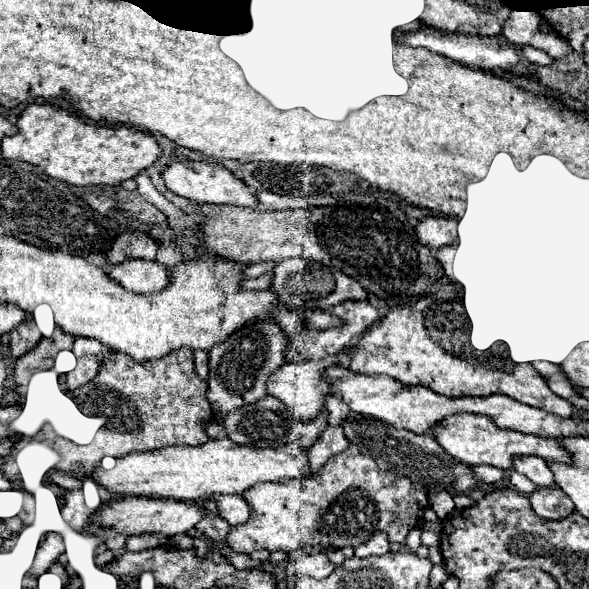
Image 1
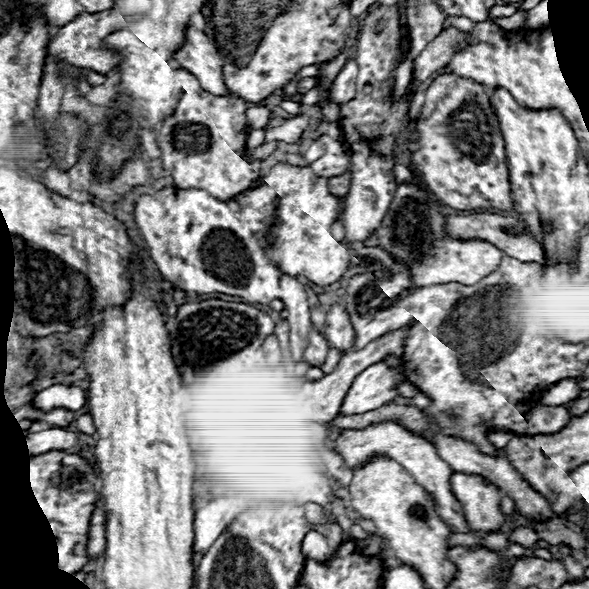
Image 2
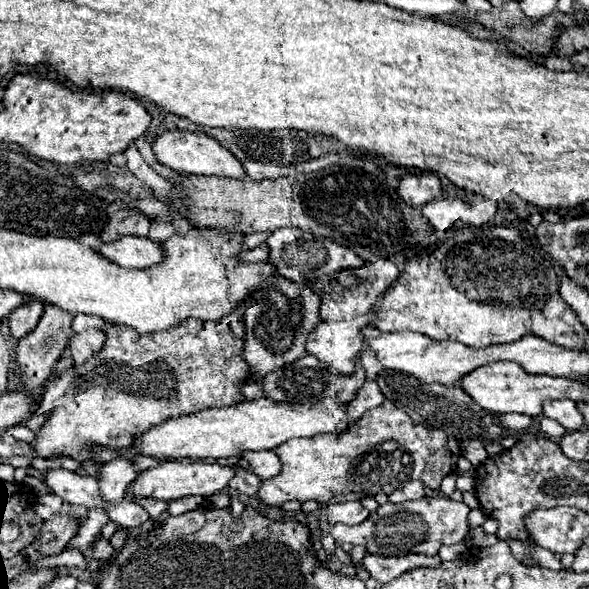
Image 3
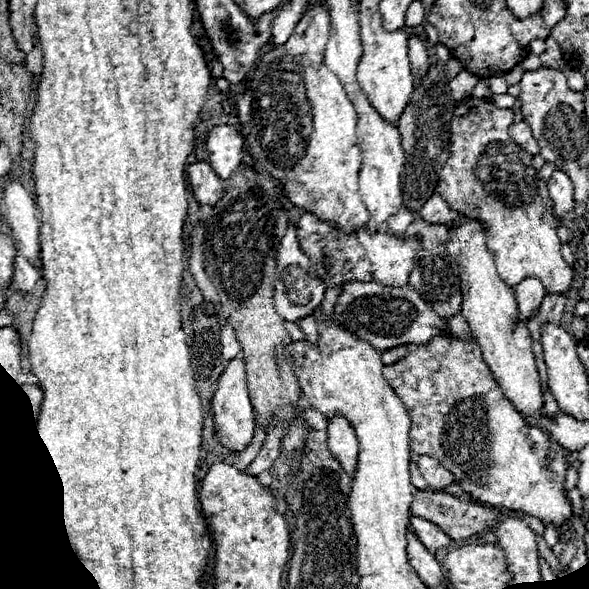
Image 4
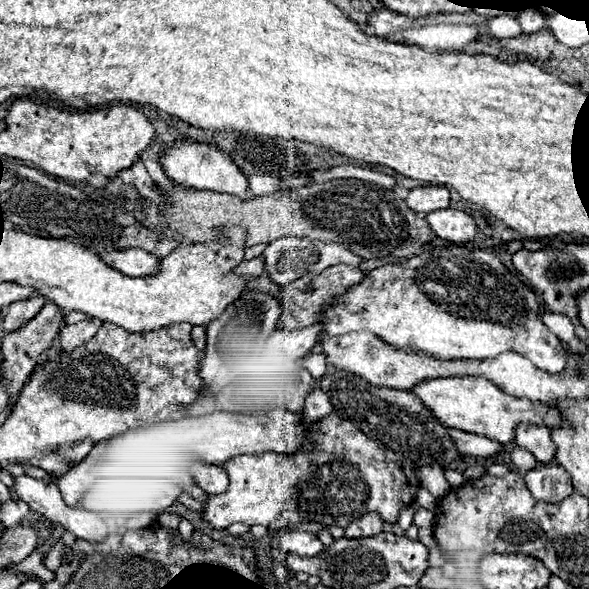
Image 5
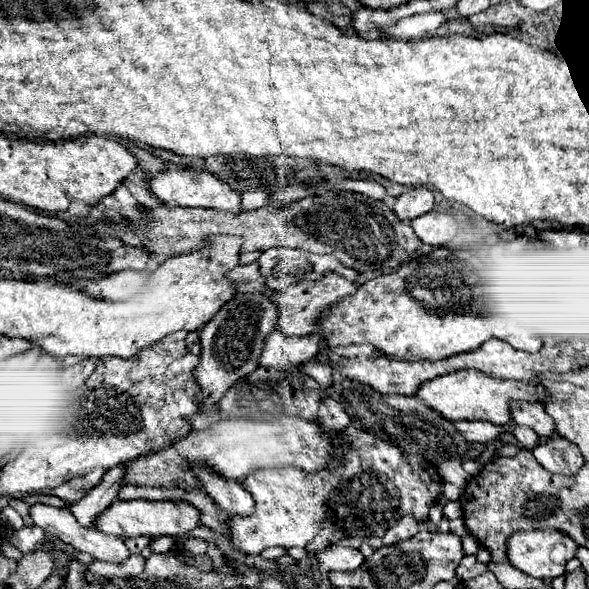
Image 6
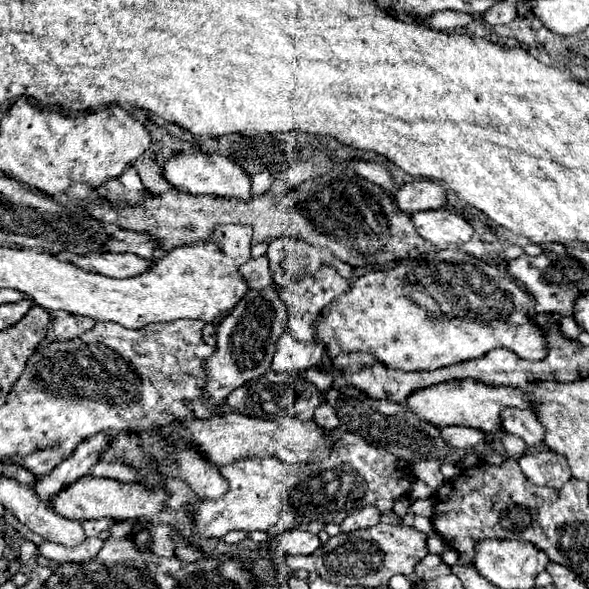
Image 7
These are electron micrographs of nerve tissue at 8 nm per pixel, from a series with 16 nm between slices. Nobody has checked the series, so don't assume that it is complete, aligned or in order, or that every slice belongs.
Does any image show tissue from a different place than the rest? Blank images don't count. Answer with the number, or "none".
2

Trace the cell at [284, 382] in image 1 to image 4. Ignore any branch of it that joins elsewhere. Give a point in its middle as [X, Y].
[391, 256]

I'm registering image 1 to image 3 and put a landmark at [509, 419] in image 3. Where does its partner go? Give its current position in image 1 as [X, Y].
[478, 471]

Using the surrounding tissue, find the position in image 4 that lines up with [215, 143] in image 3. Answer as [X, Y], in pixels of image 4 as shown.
[215, 395]

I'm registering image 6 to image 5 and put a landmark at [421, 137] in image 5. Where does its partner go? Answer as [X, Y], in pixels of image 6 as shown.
[403, 137]

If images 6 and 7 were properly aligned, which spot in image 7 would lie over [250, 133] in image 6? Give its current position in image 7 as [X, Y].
[264, 110]

